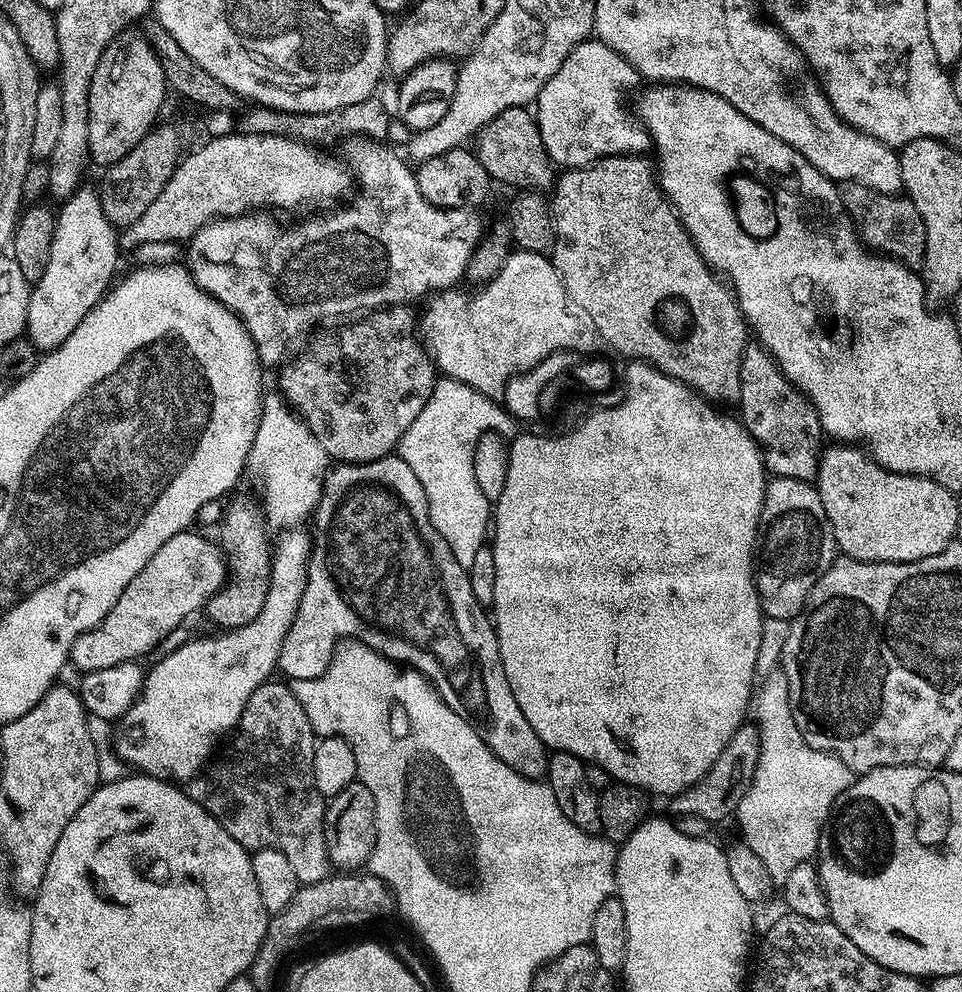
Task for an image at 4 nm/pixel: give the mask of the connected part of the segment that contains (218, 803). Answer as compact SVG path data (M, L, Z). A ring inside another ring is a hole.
M272 678L262 686L258 686L258 690L254 690L254 694L250 694L250 702L246 702L246 710L242 710L242 718L239 724L236 725L234 735L231 737L231 739L233 738L232 749L221 760L213 759L201 771L200 775L194 776L187 781L186 791L189 798L194 802L198 802L198 806L202 806L202 810L206 810L212 815L218 822L218 826L222 826L222 830L226 830L226 834L230 834L230 838L234 838L234 842L238 842L242 847L252 852L260 852L264 848L273 848L282 854L286 854L286 859L290 861L290 867L294 869L294 874L298 874L301 885L305 885L324 880L330 874L328 847L326 846L326 834L324 833L326 798L320 793L318 786L314 786L314 750L316 749L318 737L312 731L310 718L306 718L306 710L302 710L302 702L298 702L295 691L287 683L284 684L279 684L276 678Z

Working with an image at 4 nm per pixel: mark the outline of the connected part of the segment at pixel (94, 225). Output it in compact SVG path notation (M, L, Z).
M80 186L59 205L56 229L50 242L50 258L42 278L30 288L27 339L47 354L78 330L82 318L104 299L108 283L116 272L118 232L102 210L100 193L95 187Z

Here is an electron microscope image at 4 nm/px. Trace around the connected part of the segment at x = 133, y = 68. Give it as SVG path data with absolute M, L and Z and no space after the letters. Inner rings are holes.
M136 30L116 33L110 46L106 46L90 82L88 155L93 165L107 166L126 158L161 119L160 107L166 93L162 62L148 37L132 31Z

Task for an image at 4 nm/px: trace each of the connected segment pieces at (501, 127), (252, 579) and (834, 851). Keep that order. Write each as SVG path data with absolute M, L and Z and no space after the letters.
M527 107L502 110L474 137L474 151L493 181L513 184L516 190L545 190L554 184L554 165L542 146L535 115Z
M259 507L231 509L222 522L223 528L222 548L232 577L208 600L206 613L217 624L217 629L227 630L246 626L246 622L254 622L254 618L262 614L262 606L266 606L268 577L272 575L272 552L264 542L266 524Z
M851 791L843 792L839 800L834 802L824 833L820 835L818 849L819 862L829 858L844 872L852 872L852 876L875 878L884 876L888 868L892 868L892 860L896 856L896 836L892 829L892 820L888 820L884 808L861 796L852 795Z

